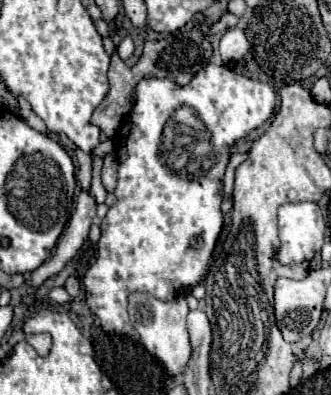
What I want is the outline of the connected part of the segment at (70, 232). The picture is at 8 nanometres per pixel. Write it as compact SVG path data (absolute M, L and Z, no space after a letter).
M80 193L76 203L76 213L72 213L64 233L60 235L52 259L48 259L44 265L40 265L36 271L30 273L30 287L40 287L48 279L56 277L66 267L66 263L70 263L78 255L82 243L88 237L88 229L94 217L96 217L94 199L88 193Z

